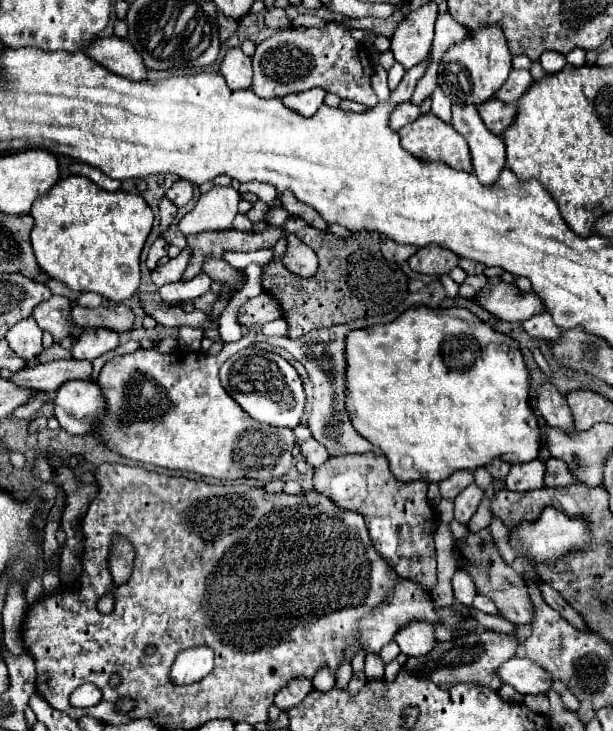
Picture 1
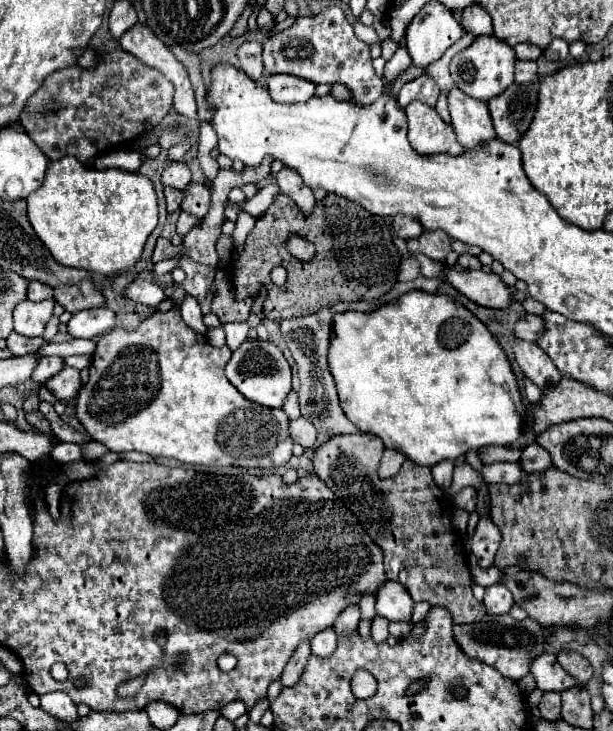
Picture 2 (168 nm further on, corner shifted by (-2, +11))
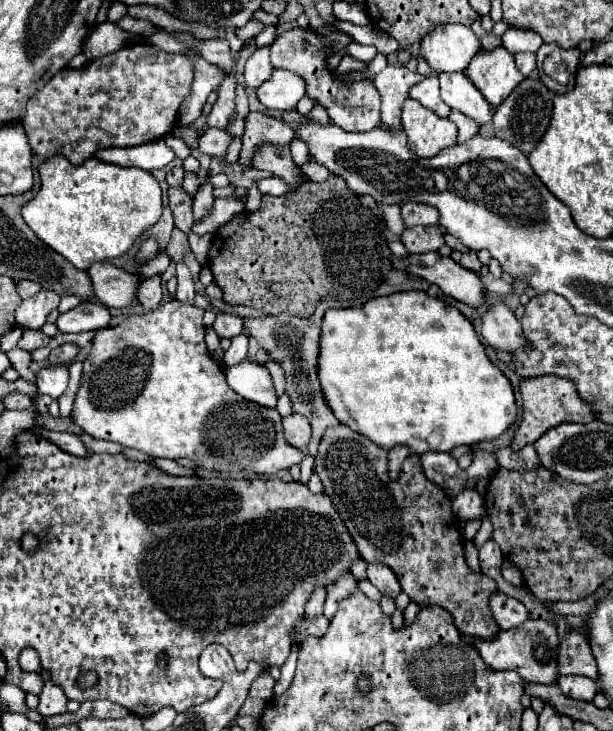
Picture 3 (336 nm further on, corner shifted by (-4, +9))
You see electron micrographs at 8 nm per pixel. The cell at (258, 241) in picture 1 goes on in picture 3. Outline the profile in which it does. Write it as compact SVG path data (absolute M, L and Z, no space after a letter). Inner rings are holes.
M187 172L185 174L185 182L183 182L183 190L191 196L191 198L195 198L195 194L199 192L199 180L197 180L197 176L195 174L191 174L191 172Z

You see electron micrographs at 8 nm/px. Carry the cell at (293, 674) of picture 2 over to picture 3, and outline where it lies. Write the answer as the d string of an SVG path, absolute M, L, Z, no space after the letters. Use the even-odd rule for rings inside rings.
M319 588L315 594L311 594L311 598L309 598L309 602L307 602L307 610L305 610L305 614L307 616L321 616L323 614L323 604L325 604L325 590L323 588Z

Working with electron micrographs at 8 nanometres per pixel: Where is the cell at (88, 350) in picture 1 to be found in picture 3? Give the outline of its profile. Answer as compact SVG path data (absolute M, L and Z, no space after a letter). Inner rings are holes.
M81 302L77 308L61 314L57 318L57 328L61 332L89 332L89 330L101 330L111 324L111 314L107 306L99 302Z

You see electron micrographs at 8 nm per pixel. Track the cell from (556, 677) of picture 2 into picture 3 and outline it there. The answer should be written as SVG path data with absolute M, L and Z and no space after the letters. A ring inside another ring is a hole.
M559 676L559 688L565 696L575 700L587 700L591 702L595 696L595 682L587 676Z

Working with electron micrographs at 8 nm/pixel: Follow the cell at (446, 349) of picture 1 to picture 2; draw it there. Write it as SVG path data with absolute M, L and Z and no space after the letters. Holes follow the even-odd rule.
M411 290L397 298L395 302L389 302L373 312L341 312L333 316L333 336L329 342L329 372L335 378L337 384L337 394L339 394L339 404L345 412L345 416L361 430L367 434L375 434L383 440L385 448L399 450L403 452L409 460L421 466L433 466L441 460L455 460L463 456L467 450L483 448L489 444L499 444L499 446L509 446L521 436L521 414L517 408L523 408L521 394L517 388L515 374L511 370L511 364L503 352L503 348L497 344L495 336L461 304L455 304L447 296L439 294L429 294L423 290Z

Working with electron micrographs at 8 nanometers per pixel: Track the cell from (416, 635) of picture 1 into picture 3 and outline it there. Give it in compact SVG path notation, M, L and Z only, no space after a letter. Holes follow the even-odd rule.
M367 564L367 578L387 598L397 598L401 594L397 576L383 564Z

